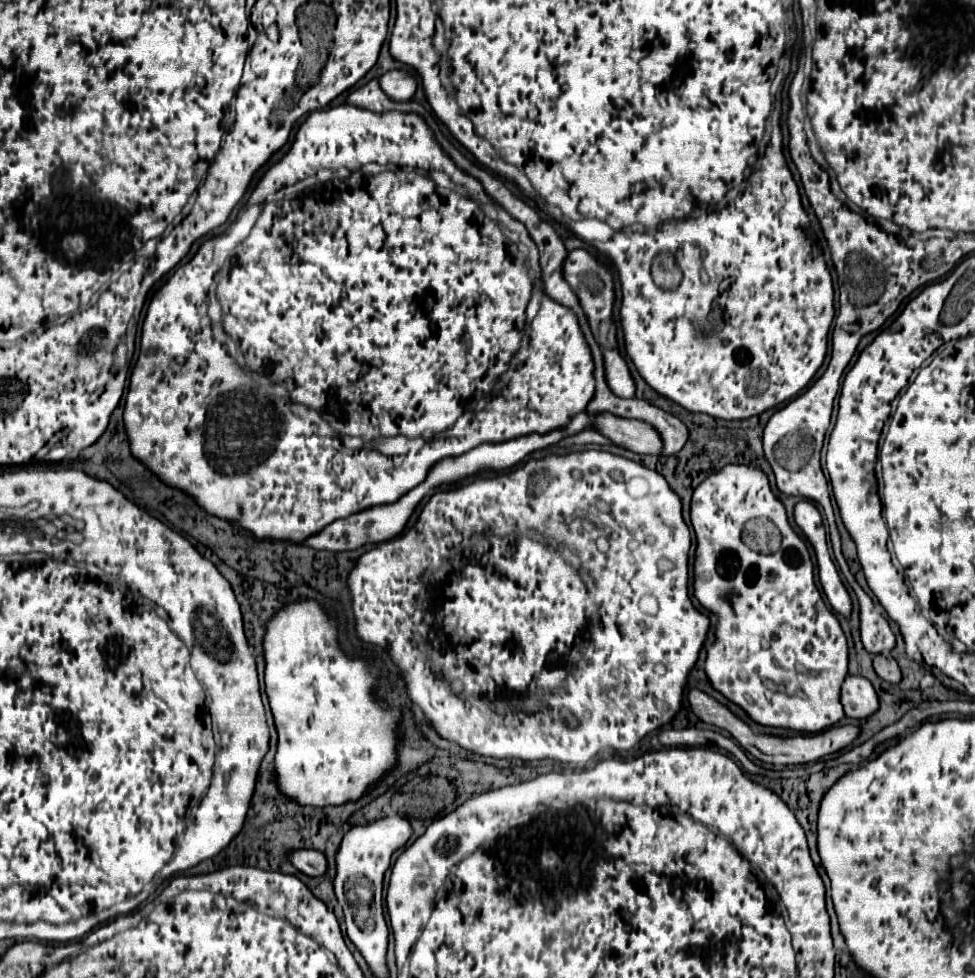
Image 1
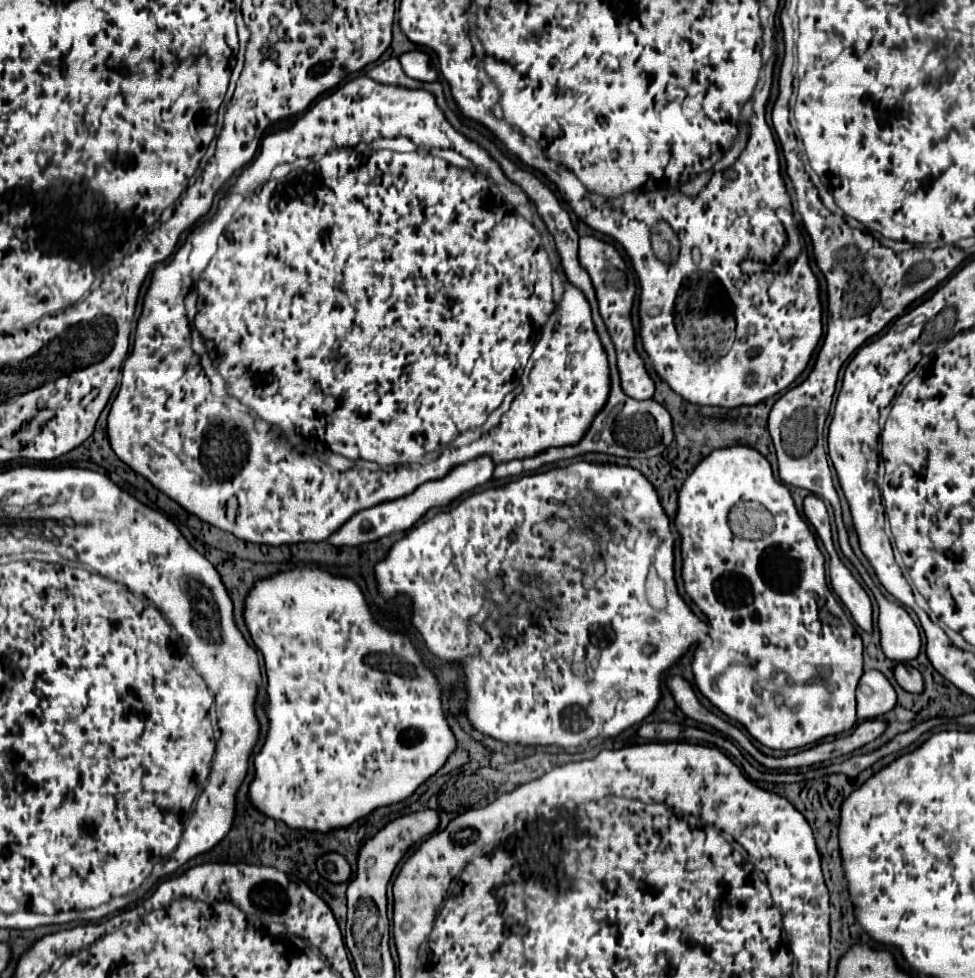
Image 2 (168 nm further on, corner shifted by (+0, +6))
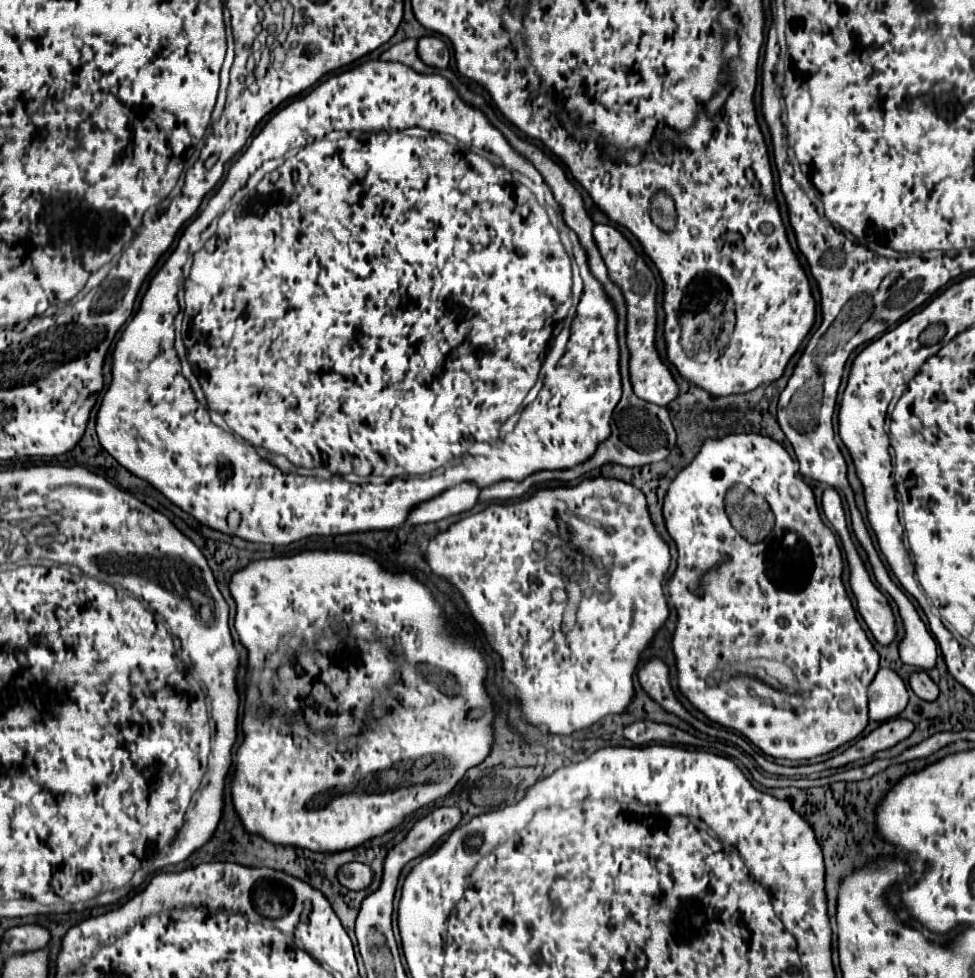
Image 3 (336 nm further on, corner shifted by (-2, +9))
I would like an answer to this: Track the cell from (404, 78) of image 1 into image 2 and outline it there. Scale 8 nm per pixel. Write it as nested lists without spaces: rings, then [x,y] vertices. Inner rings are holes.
[[[412,50],[400,56],[402,68],[410,78],[422,80],[422,82],[434,82],[438,78],[436,68],[432,66],[432,58],[430,54],[426,54],[424,50]]]

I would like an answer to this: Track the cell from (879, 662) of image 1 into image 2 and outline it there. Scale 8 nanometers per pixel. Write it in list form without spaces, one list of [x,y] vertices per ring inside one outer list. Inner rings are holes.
[[[898,664],[894,668],[894,676],[896,676],[896,682],[906,690],[906,692],[918,692],[922,694],[924,692],[924,680],[922,680],[922,674],[920,670],[908,666],[908,664]]]

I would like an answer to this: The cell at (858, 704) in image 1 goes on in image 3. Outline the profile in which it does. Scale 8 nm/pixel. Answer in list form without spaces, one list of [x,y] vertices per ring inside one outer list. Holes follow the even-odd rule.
[[[878,669],[868,687],[868,715],[872,721],[898,717],[908,703],[904,681],[892,669]]]

